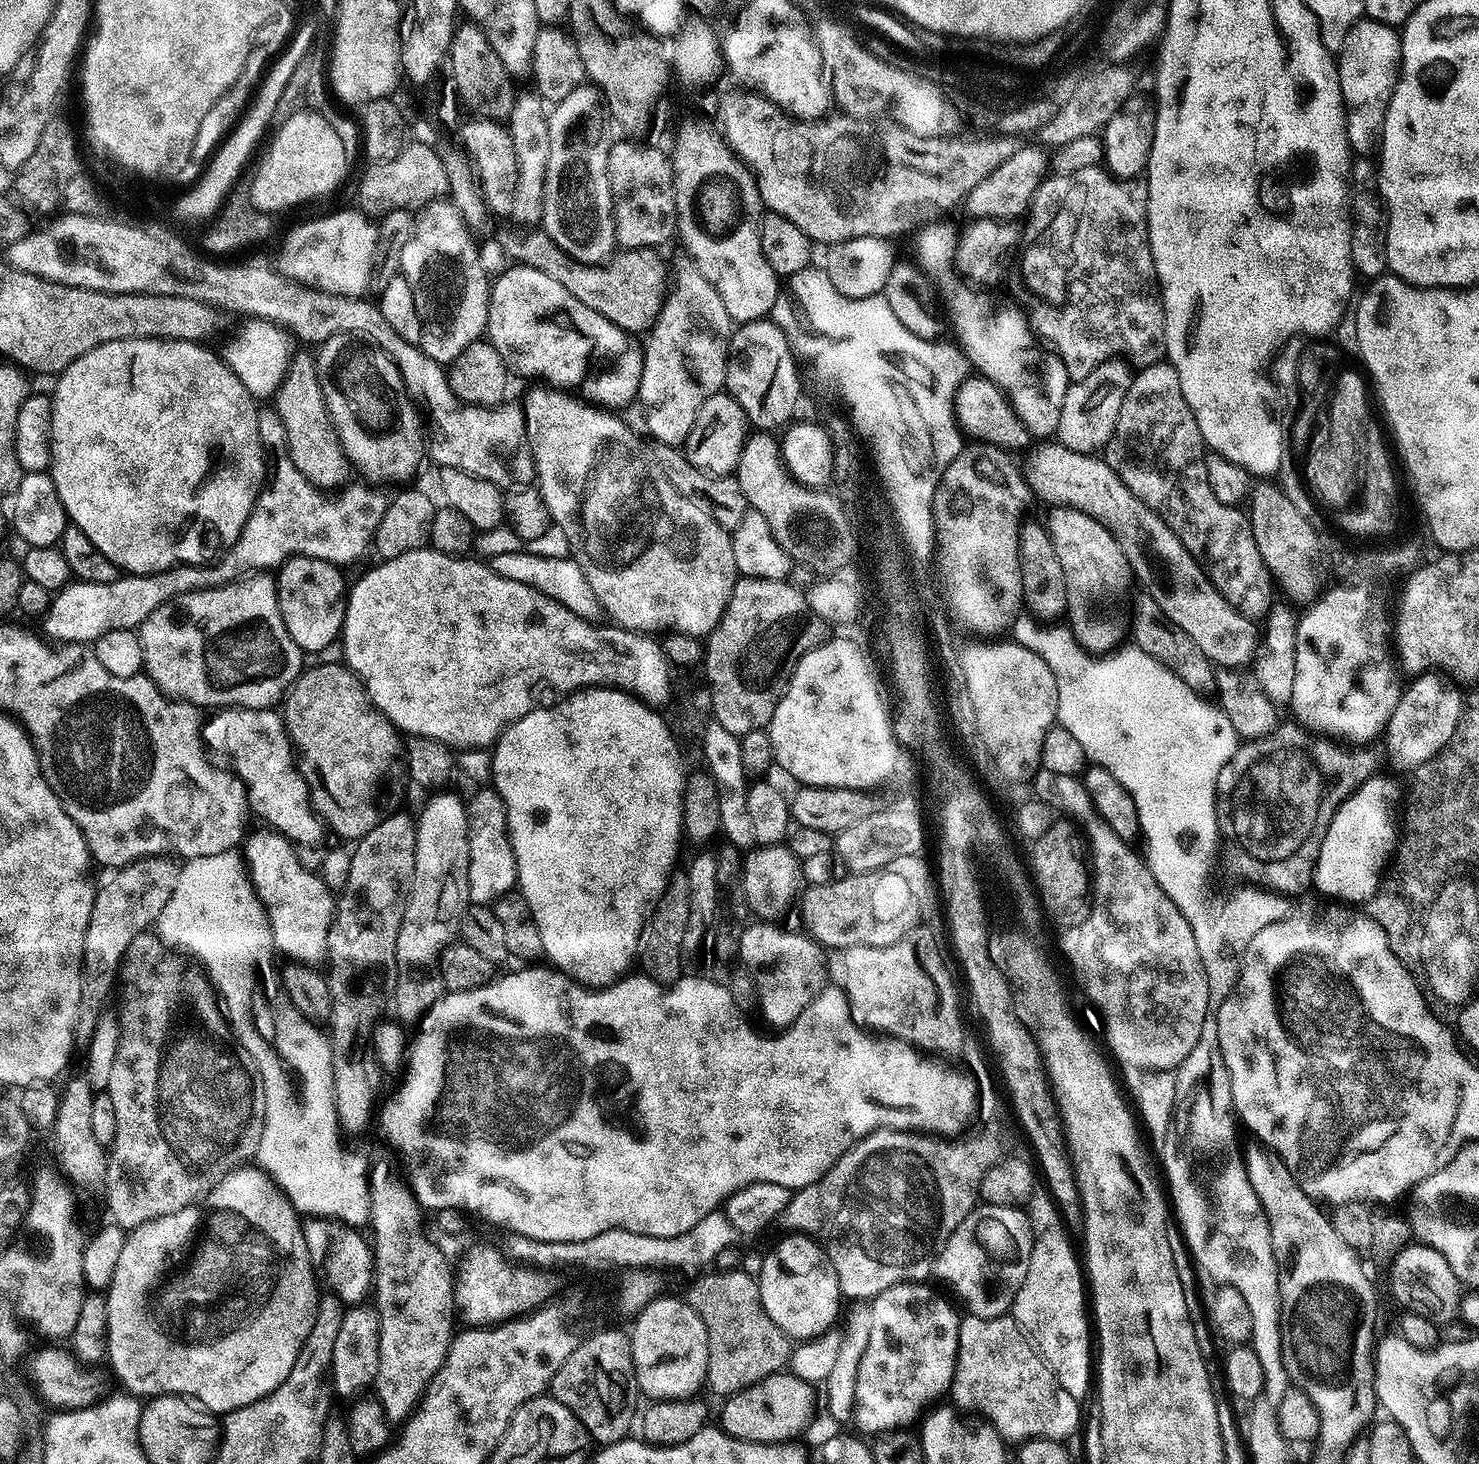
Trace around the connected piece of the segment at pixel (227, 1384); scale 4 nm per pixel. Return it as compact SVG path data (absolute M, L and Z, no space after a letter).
M252 1166L241 1167L236 1173L232 1172L225 1177L214 1192L214 1200L216 1198L216 1209L208 1212L203 1216L199 1211L199 1207L191 1207L183 1209L180 1212L173 1213L172 1216L163 1216L158 1220L152 1220L149 1224L143 1224L140 1228L135 1229L125 1239L122 1246L122 1254L118 1254L118 1266L114 1266L114 1278L110 1282L110 1286L106 1289L106 1303L108 1305L108 1350L106 1353L106 1364L112 1367L112 1372L116 1375L116 1380L121 1384L125 1393L131 1394L137 1398L151 1398L154 1396L182 1396L191 1398L199 1407L213 1414L227 1414L238 1410L244 1406L250 1406L252 1402L258 1402L264 1396L270 1395L274 1389L282 1382L286 1382L286 1378L290 1374L290 1370L294 1370L294 1362L298 1358L298 1354L302 1350L302 1346L306 1342L306 1334L310 1334L310 1326L314 1326L314 1318L316 1317L316 1306L318 1303L318 1295L316 1296L316 1280L318 1284L318 1272L314 1267L314 1254L306 1246L306 1238L304 1237L304 1227L302 1223L301 1213L297 1212L291 1202L284 1197L284 1193L276 1187L271 1179L262 1170L250 1168Z

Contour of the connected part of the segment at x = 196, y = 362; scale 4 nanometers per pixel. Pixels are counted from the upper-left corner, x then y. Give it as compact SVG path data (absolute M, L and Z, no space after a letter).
M119 340L118 342L106 342L70 362L70 366L55 377L54 384L56 389L50 392L52 398L52 425L50 426L50 442L52 443L52 463L50 465L50 475L57 488L58 498L61 499L67 519L73 524L77 524L114 562L121 573L131 574L133 576L148 576L152 572L165 572L168 568L174 568L178 564L178 558L184 558L184 536L186 532L176 532L176 526L180 522L180 516L188 512L188 500L198 508L200 500L194 500L196 494L196 484L202 478L206 466L210 464L212 452L220 452L224 448L226 454L236 456L238 450L242 448L256 448L258 442L258 407L257 397L242 386L242 382L232 373L231 367L224 364L208 349L203 343L195 340Z

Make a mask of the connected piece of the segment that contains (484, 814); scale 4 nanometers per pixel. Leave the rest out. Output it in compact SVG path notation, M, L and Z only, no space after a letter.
M477 787L472 797L467 797L468 845L468 899L472 904L491 905L498 897L517 887L514 850L508 837L506 806L495 787Z

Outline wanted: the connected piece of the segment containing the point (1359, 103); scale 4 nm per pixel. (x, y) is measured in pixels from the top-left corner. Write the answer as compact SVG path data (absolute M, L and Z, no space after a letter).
M1362 18L1346 34L1346 42L1338 54L1338 78L1344 99L1344 125L1348 146L1353 153L1377 151L1384 134L1386 110L1400 80L1400 37L1393 25Z

